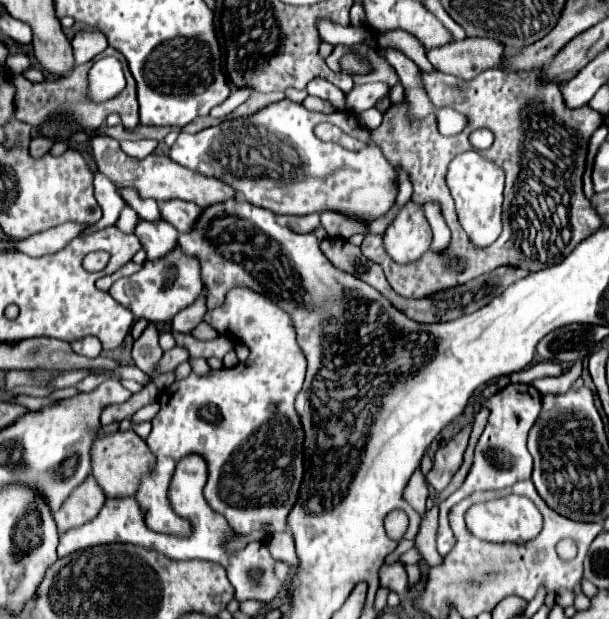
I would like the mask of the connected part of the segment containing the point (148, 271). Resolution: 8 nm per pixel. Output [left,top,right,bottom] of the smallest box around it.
[108,245,204,323]

